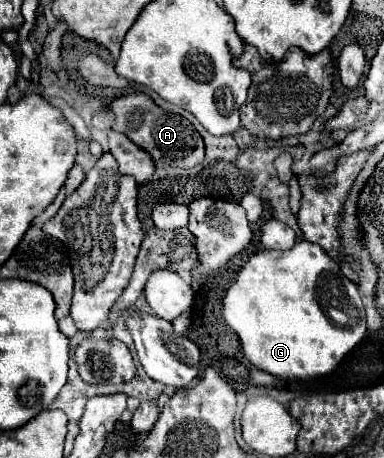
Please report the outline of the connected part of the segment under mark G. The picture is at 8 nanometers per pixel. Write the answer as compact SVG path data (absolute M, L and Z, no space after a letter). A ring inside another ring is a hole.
M300 240L284 252L254 252L232 280L222 304L224 322L238 334L245 358L256 368L288 380L312 380L330 374L366 332L366 312L358 286L342 274L340 264L334 258L308 240Z

